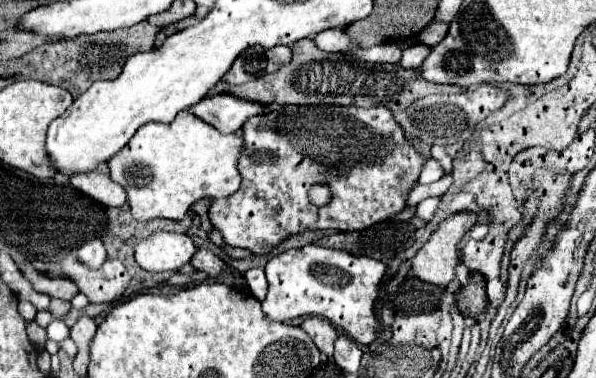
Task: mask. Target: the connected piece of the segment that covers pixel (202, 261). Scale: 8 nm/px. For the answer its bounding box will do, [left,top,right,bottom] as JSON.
[192,249,226,277]

